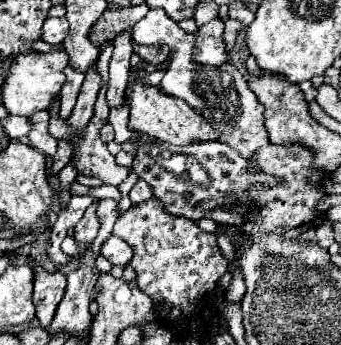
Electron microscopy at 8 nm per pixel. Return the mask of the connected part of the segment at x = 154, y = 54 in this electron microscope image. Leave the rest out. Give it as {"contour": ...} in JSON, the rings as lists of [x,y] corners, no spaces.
{"contour":[[[134,43],[134,53],[140,55],[140,59],[144,63],[150,63],[150,65],[160,65],[168,59],[170,55],[170,49],[168,47],[146,47],[146,45],[138,45]]]}

